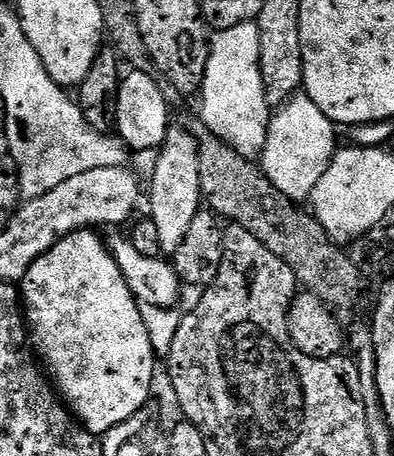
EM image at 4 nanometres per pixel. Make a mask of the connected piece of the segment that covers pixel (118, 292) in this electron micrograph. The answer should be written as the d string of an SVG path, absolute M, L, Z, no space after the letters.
M95 230L71 232L65 239L59 240L54 244L45 255L37 258L37 262L33 262L33 266L29 266L25 278L21 281L21 304L25 309L25 324L29 329L30 339L33 341L34 347L38 349L38 359L41 361L42 367L49 373L58 395L66 401L70 411L74 413L79 423L87 431L96 434L106 434L117 427L118 424L125 423L126 420L142 413L147 408L145 406L147 399L151 396L151 383L155 380L157 355L150 344L149 332L146 330L145 322L142 321L142 316L139 313L140 301L136 300L131 292L131 286L125 282L123 271L119 268L115 257L111 255L110 247L106 243L103 245L103 240L98 236L99 234Z

